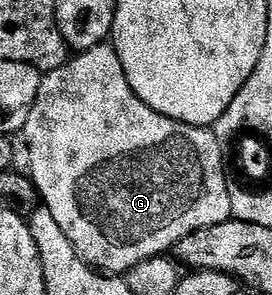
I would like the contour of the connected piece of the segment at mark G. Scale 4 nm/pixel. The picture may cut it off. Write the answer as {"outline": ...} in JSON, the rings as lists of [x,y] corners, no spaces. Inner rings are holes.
{"outline":[[[106,42],[89,48],[86,52],[77,52],[69,63],[59,66],[59,70],[51,70],[42,75],[35,106],[31,106],[31,114],[23,129],[24,136],[25,144],[29,147],[27,172],[32,176],[37,193],[41,196],[41,204],[51,210],[51,218],[59,222],[59,230],[67,234],[71,246],[75,246],[90,269],[105,274],[127,274],[139,266],[139,262],[176,249],[179,241],[187,238],[187,234],[195,234],[195,230],[203,230],[207,226],[219,226],[232,217],[229,176],[225,172],[226,153],[216,140],[216,134],[209,128],[196,128],[151,110],[151,106],[147,106],[147,102],[140,100],[135,90],[131,90],[131,82],[127,82],[127,74],[123,74],[123,62],[119,62],[119,54],[113,49],[112,43]]]}

